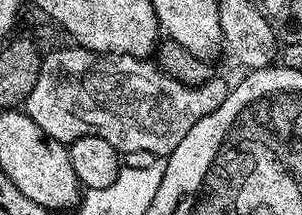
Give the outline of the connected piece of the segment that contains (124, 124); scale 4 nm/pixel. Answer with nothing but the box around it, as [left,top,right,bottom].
[23,45,231,156]

